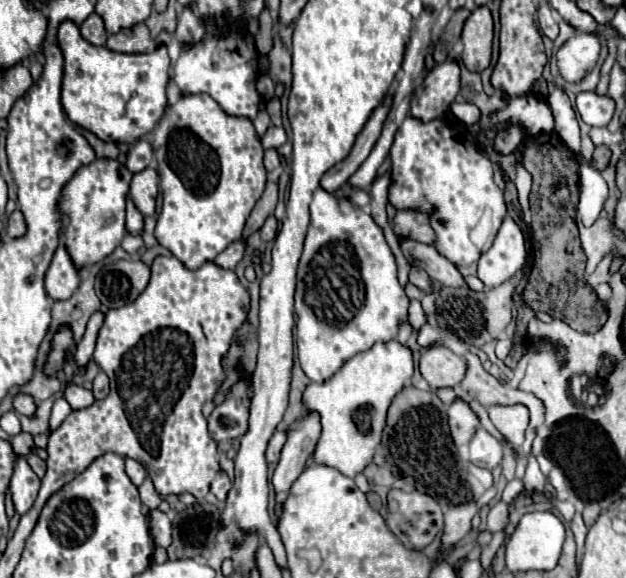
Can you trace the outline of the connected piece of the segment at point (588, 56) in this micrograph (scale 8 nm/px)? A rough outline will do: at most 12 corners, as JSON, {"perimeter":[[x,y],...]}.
{"perimeter":[[595,33],[573,35],[559,51],[563,79],[577,83],[601,51]]}

